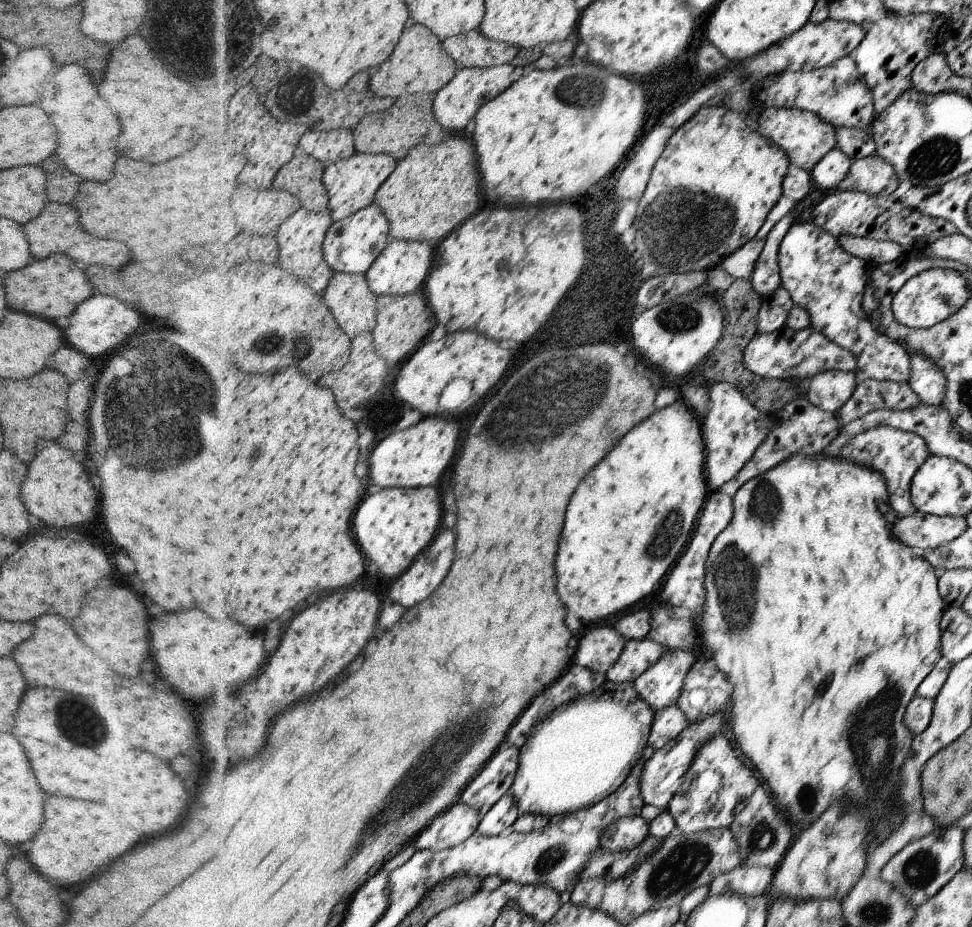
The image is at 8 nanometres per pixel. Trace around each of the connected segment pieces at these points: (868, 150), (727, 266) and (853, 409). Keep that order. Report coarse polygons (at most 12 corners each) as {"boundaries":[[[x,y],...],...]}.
{"boundaries":[[[871,127],[840,128],[839,149],[853,161],[876,154]],[[749,240],[722,262],[736,279],[750,280],[765,240]],[[860,378],[834,416],[844,426],[878,409],[909,411],[908,383]]]}

